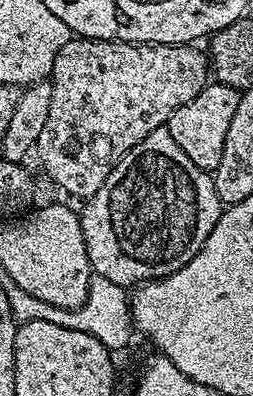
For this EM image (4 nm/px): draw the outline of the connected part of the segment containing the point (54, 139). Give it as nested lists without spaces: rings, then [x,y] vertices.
[[[80,36],[70,37],[67,44],[63,44],[63,48],[59,48],[59,56],[55,56],[55,64],[53,65],[53,73],[51,81],[51,104],[47,111],[47,120],[43,126],[43,130],[39,133],[36,142],[36,153],[41,153],[41,166],[45,169],[45,174],[58,186],[61,190],[66,190],[73,198],[84,200],[89,198],[95,192],[99,192],[99,188],[103,184],[103,180],[107,180],[109,175],[109,167],[121,159],[128,152],[135,141],[135,133],[133,134],[133,126],[145,126],[141,128],[161,128],[166,125],[171,116],[171,112],[175,112],[175,108],[183,108],[183,104],[187,104],[187,100],[195,100],[195,96],[199,96],[199,92],[203,89],[211,78],[211,67],[209,59],[204,49],[196,50],[198,47],[193,44],[184,46],[155,46],[152,44],[134,44],[132,42],[108,42],[107,40],[99,40],[98,38],[83,38]]]

